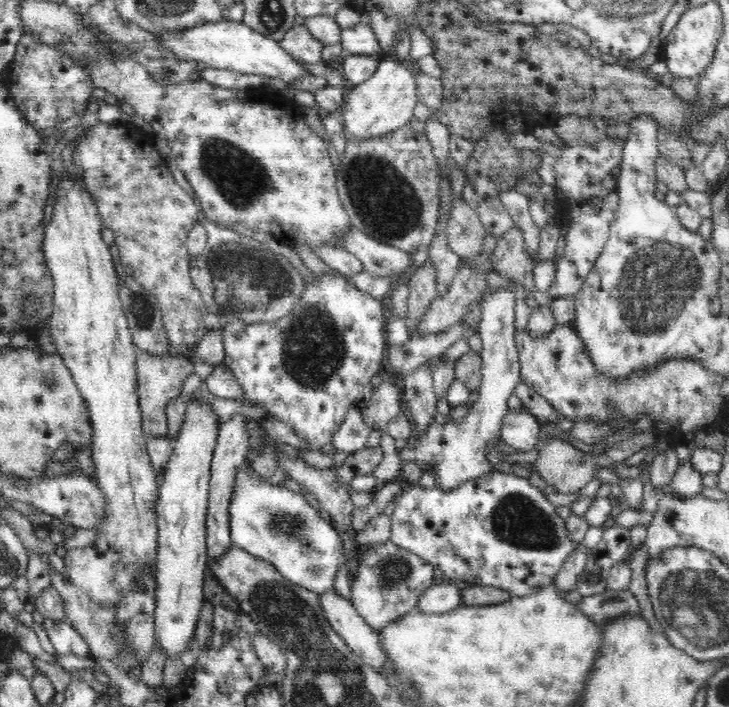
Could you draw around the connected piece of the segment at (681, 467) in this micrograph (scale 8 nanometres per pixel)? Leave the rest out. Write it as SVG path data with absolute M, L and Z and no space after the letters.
M690 461L678 464L676 474L672 480L662 486L660 490L655 489L659 496L664 493L672 493L676 497L694 497L702 490L702 473L696 470Z

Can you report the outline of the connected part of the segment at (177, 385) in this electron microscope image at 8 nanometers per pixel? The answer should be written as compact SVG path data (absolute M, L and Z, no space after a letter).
M139 350L136 356L136 384L144 438L167 433L166 405L182 392L183 382L195 372L195 364L180 355L156 356Z

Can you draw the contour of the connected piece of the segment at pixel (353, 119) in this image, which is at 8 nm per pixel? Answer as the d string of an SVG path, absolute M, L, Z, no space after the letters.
M380 59L377 72L368 78L368 81L348 86L348 96L344 98L341 106L341 118L347 143L352 140L362 142L368 138L376 138L409 124L415 106L418 104L415 71L410 63Z

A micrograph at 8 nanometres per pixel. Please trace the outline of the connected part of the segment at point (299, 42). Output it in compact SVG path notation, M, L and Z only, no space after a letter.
M299 20L299 23L288 30L284 39L280 41L280 46L296 60L312 64L323 63L322 51L325 46L310 34L303 21Z

